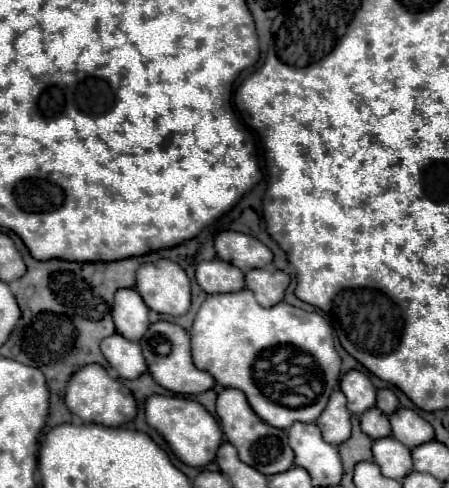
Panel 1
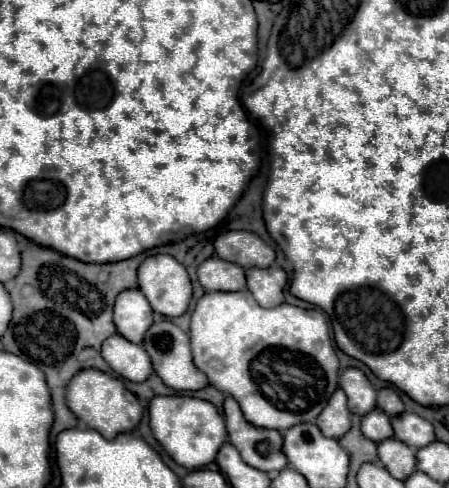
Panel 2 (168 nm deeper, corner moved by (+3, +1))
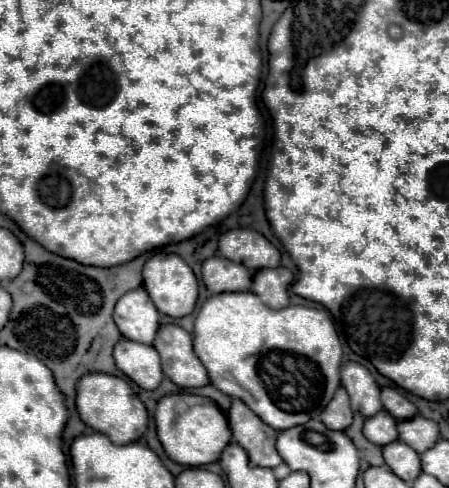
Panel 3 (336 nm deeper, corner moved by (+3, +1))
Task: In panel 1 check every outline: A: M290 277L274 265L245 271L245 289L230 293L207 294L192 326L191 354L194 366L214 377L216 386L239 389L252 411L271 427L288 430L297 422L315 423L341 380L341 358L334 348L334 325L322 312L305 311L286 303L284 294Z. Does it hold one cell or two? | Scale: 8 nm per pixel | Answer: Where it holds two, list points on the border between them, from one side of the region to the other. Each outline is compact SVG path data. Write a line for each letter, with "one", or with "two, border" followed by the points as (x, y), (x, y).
A: two, border (245, 288), (263, 306), (271, 306), (282, 301)

